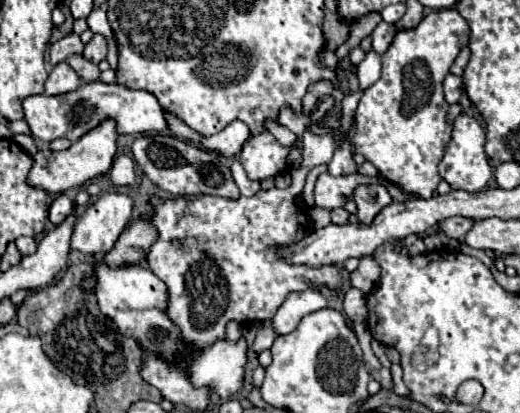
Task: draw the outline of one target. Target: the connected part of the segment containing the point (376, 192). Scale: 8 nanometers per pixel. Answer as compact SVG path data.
M357 185L353 193L353 201L357 203L357 217L361 223L371 223L375 215L389 205L393 199L385 185Z

